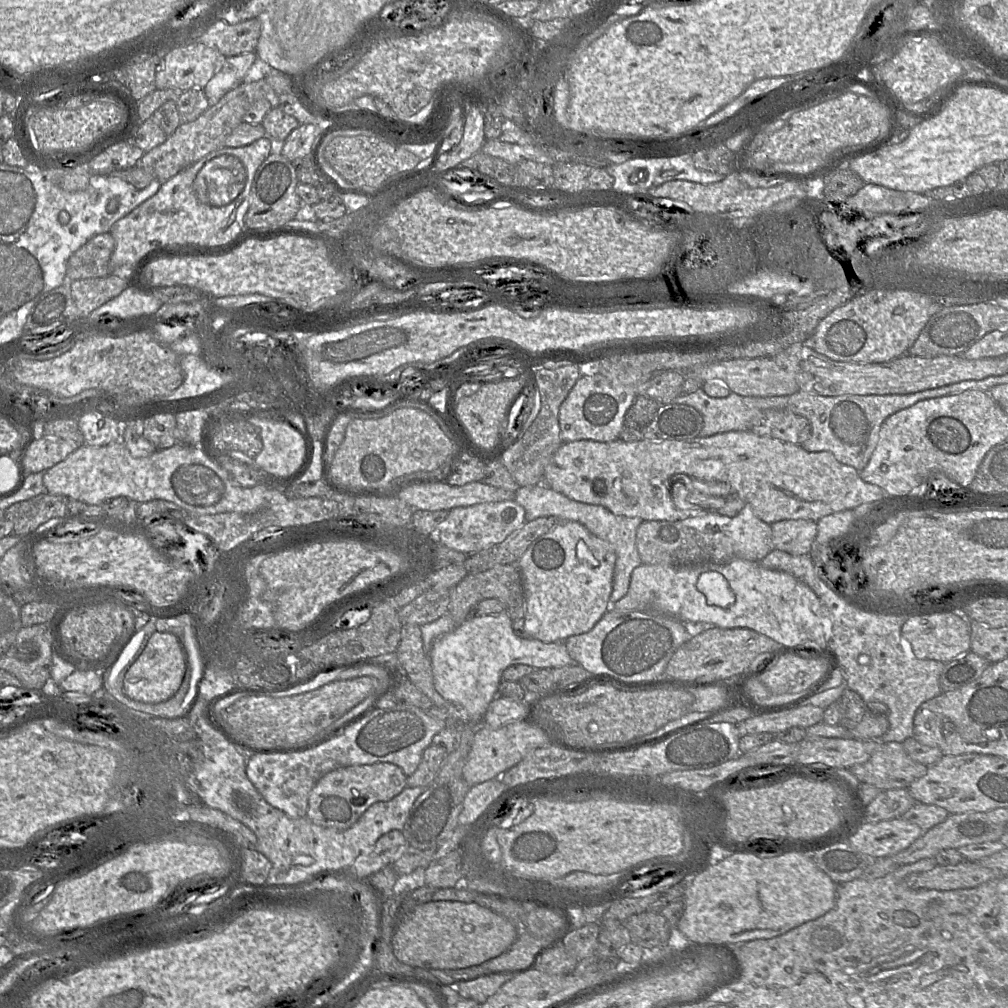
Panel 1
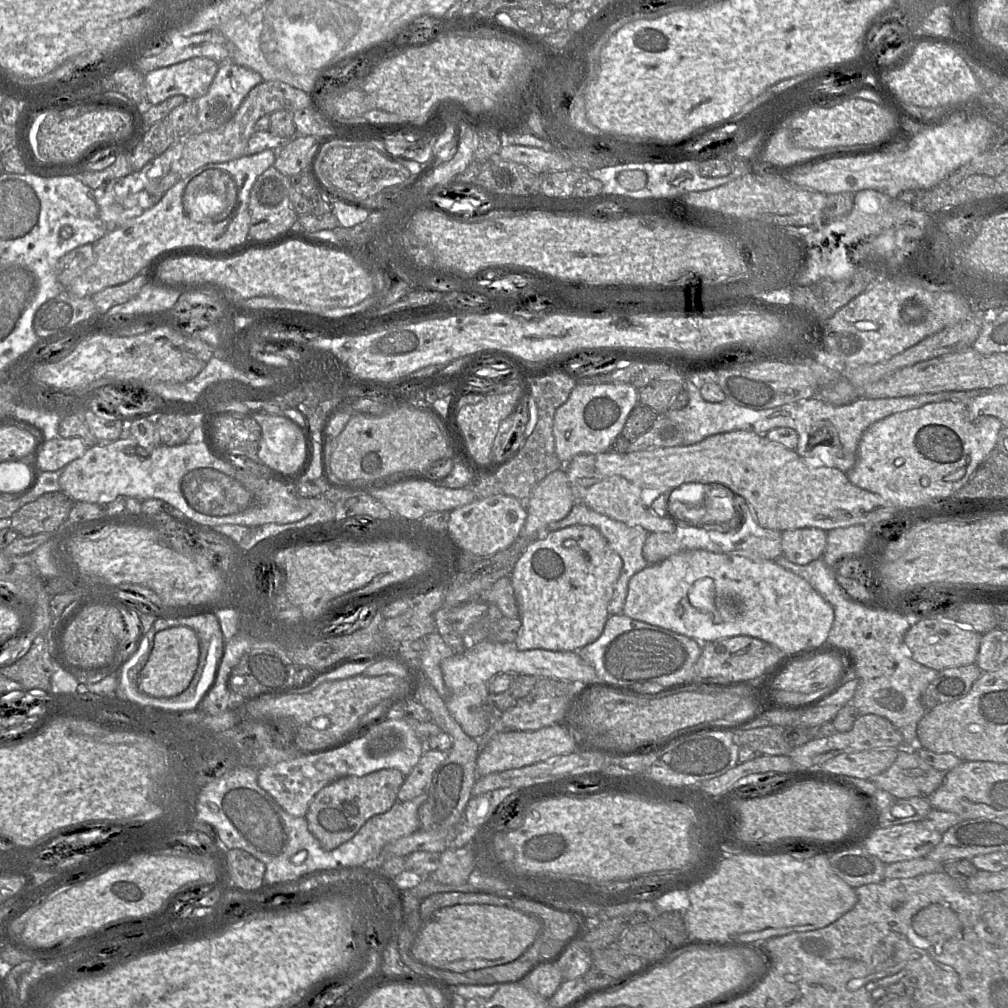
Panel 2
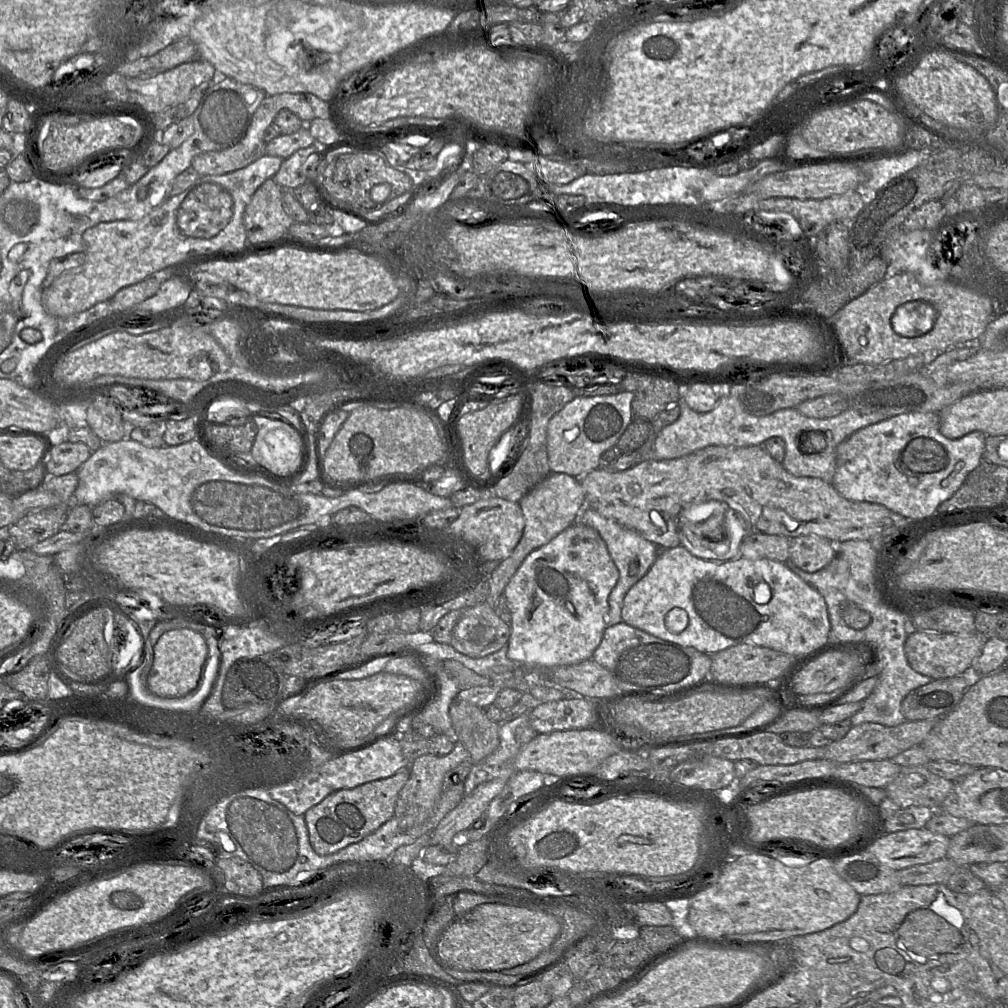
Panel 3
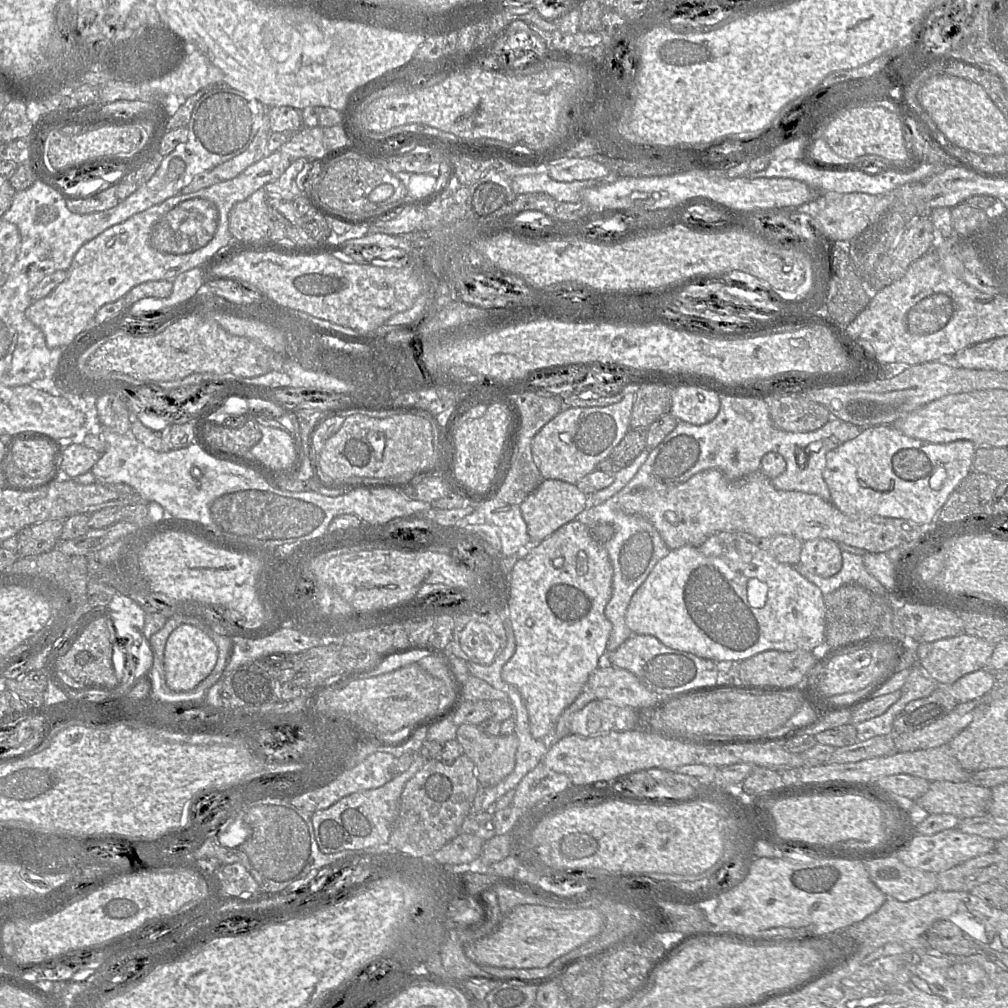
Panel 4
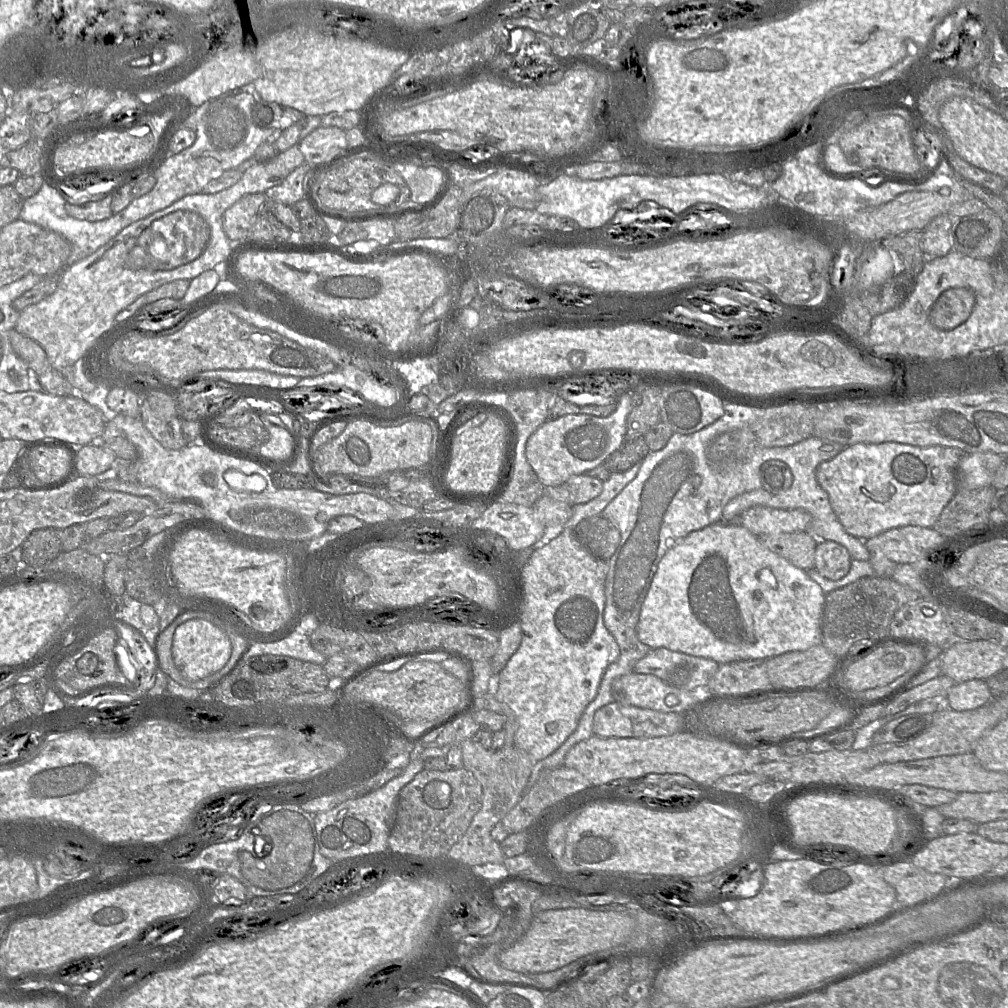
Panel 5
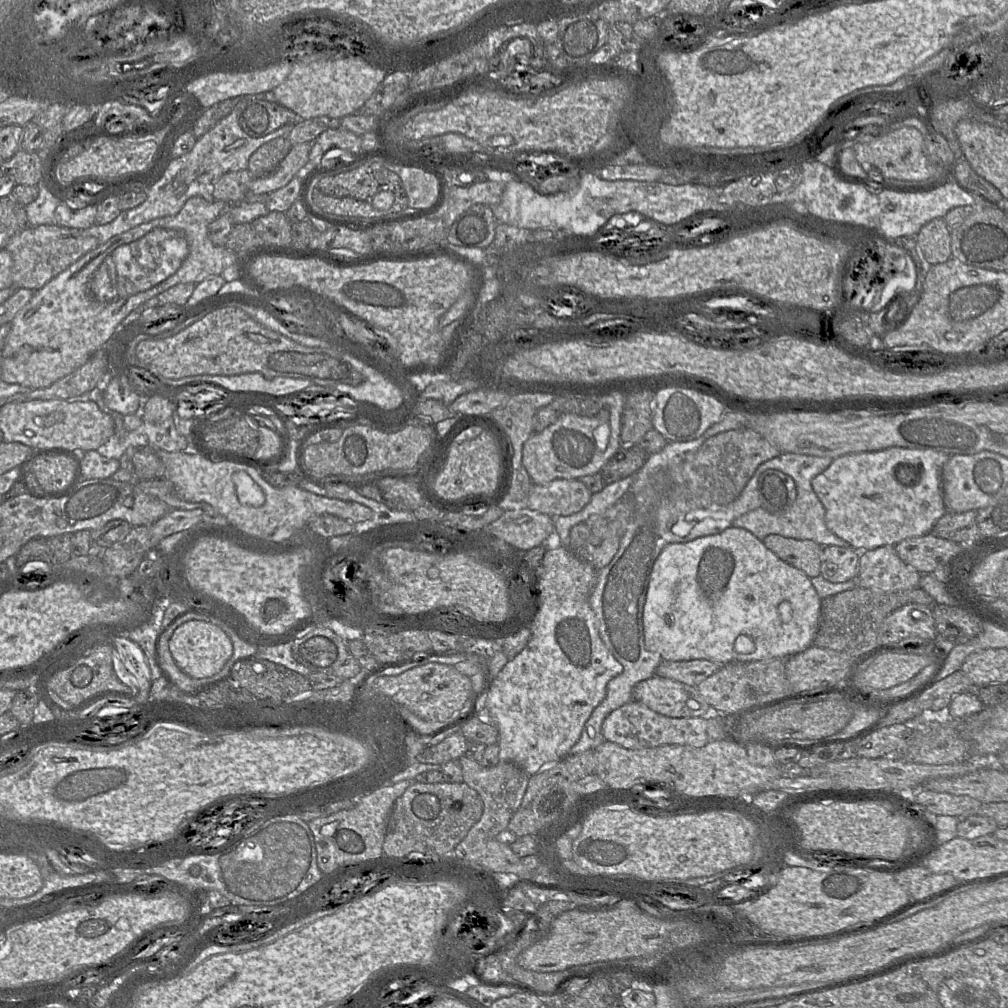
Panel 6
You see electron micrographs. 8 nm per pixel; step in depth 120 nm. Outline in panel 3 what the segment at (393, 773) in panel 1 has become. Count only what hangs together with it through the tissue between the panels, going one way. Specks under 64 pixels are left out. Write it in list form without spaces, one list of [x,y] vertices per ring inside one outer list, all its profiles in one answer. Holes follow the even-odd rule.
[[[403,768],[391,777],[368,782],[352,789],[340,789],[325,797],[303,815],[313,850],[320,856],[326,856],[361,841],[376,831],[394,816],[398,794],[410,777],[410,769]]]

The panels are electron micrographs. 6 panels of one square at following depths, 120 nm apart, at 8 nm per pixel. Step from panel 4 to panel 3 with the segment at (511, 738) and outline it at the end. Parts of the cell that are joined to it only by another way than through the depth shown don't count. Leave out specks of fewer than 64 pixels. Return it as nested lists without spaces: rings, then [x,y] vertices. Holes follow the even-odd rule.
[[[457,697],[449,709],[452,736],[461,742],[473,764],[483,761],[499,745],[499,723],[489,719],[485,709]]]

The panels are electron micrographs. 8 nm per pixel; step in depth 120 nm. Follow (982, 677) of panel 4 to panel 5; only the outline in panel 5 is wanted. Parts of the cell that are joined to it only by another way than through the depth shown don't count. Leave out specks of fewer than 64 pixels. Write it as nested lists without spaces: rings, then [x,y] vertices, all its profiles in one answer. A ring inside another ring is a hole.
[[[972,679],[956,683],[948,693],[949,708],[954,711],[973,710],[992,700],[992,693],[986,680]]]

